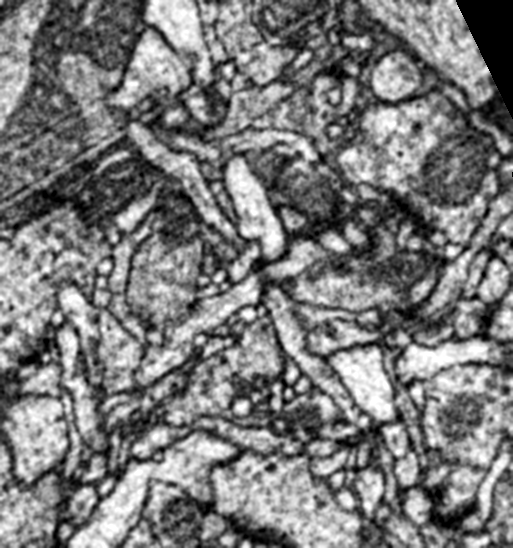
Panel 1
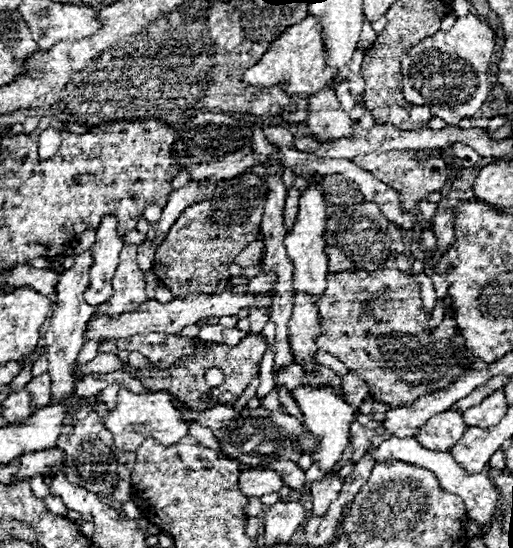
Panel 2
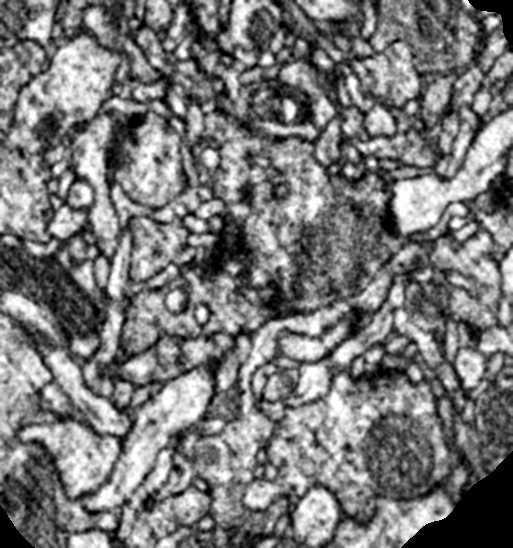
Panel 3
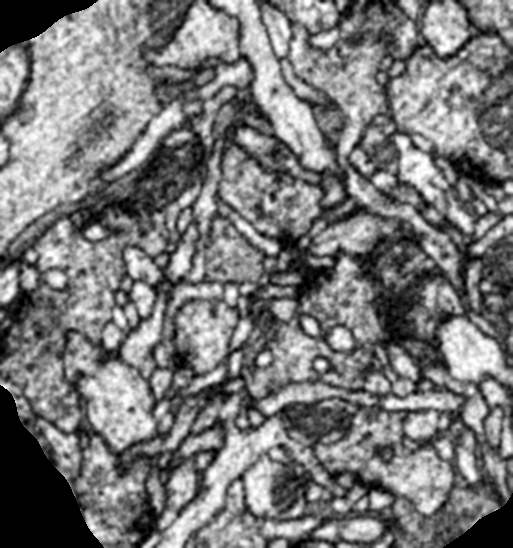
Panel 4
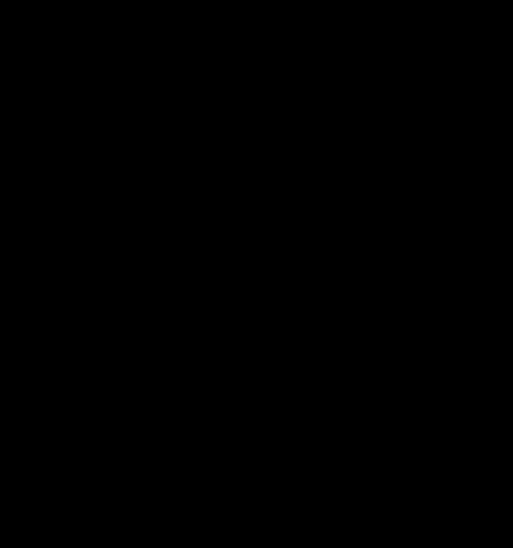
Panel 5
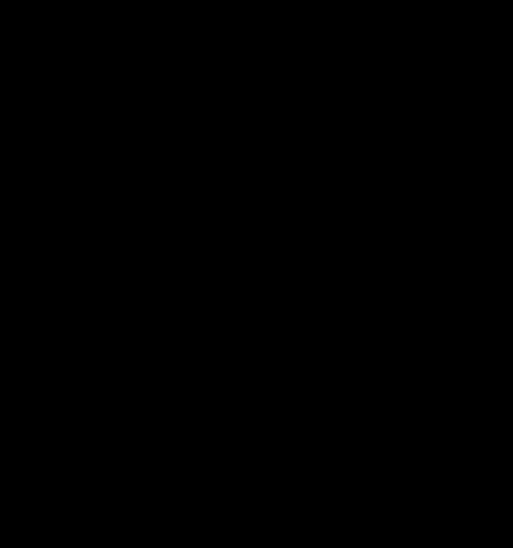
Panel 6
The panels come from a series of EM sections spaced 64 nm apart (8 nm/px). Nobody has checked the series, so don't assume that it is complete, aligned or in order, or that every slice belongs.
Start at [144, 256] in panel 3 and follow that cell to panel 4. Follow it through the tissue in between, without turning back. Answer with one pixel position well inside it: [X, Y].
[231, 258]

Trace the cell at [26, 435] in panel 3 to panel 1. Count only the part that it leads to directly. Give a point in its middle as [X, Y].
[154, 66]

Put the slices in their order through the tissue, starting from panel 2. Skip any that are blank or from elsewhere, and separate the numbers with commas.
2, 1, 4, 3

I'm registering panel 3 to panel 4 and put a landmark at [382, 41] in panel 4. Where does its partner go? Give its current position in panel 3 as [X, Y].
[257, 492]

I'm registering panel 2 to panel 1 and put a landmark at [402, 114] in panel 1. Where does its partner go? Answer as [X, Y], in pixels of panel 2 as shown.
[488, 219]

